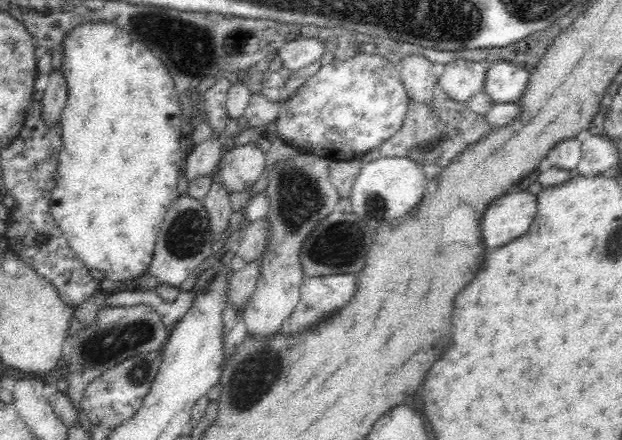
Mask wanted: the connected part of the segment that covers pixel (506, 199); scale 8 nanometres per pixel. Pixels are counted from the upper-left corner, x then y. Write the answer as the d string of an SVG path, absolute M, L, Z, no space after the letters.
M528 191L493 199L480 222L486 247L502 247L524 235L535 217L537 197Z

